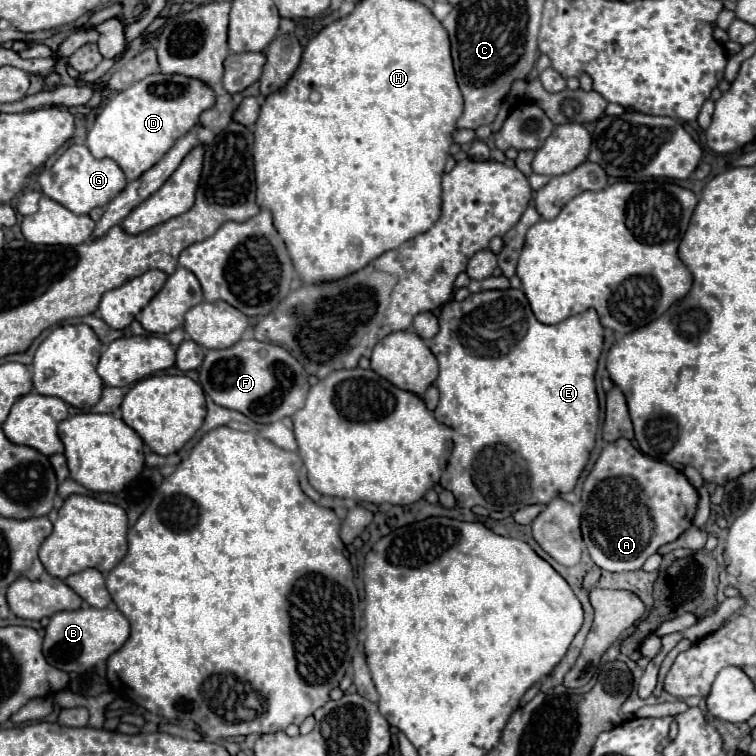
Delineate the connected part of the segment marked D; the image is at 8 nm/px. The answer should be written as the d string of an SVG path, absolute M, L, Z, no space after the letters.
M154 73L154 75L144 77L142 81L134 83L132 87L128 87L128 89L124 89L124 91L120 91L114 97L108 99L108 103L104 105L104 109L100 111L100 115L96 117L94 125L88 131L86 145L88 145L90 153L96 159L104 159L104 157L114 159L120 165L120 169L124 171L126 179L134 181L144 171L148 171L152 165L156 165L162 159L162 155L182 135L186 135L198 123L200 113L206 111L206 109L210 109L212 105L214 105L214 91L208 85L200 83L198 79L188 79L188 77L182 77L182 75Z

